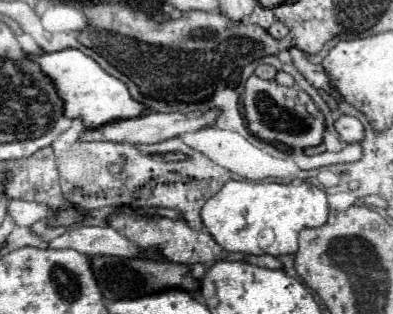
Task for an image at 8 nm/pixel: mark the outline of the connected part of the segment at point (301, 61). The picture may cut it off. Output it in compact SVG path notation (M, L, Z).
M290 48L290 56L292 56L292 64L294 64L294 68L314 86L314 88L322 88L322 90L326 90L326 92L330 92L334 98L338 98L340 100L340 96L330 88L330 84L328 84L328 76L326 76L326 72L324 72L324 68L320 66L320 64L314 64L314 62L310 62L308 60L308 56L300 50L300 48Z

